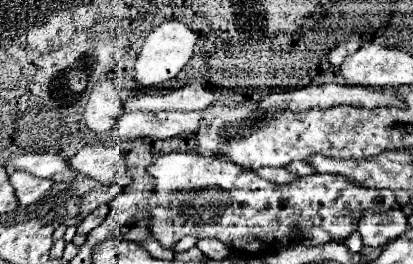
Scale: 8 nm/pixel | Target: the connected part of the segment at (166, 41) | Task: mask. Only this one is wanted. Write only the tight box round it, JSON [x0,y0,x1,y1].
[134,20,196,86]

